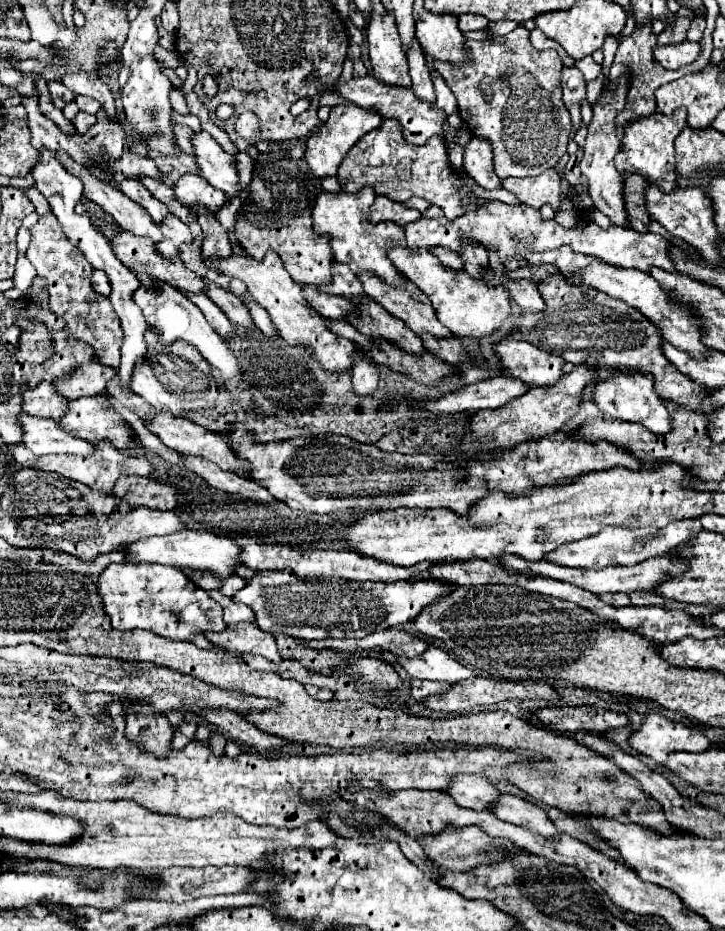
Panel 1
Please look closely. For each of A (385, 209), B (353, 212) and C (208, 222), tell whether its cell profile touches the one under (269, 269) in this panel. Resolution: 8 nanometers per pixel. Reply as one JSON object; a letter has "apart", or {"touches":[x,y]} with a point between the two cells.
{"A":"apart","B":"apart","C":{"touches":[219,256]}}

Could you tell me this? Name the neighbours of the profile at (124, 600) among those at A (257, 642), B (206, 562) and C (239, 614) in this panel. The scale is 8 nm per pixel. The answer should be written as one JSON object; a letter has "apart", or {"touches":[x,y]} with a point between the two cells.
{"A":{"touches":[216,631]},"B":{"touches":[148,563]},"C":{"touches":[220,606]}}

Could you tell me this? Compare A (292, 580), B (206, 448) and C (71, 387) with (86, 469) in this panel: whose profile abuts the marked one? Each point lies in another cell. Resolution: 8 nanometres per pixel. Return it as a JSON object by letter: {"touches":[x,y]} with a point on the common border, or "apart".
{"A":"apart","B":"apart","C":"apart"}

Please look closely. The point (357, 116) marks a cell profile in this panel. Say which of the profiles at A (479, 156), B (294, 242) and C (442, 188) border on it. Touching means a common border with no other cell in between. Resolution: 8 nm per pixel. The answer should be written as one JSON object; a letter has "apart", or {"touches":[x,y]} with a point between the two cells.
{"A":"apart","B":{"touches":[307,163]},"C":{"touches":[355,144]}}

